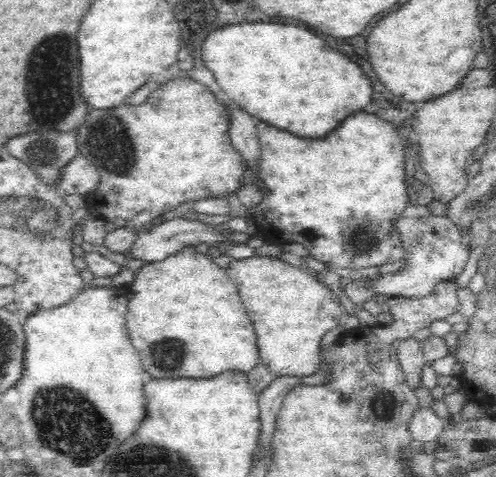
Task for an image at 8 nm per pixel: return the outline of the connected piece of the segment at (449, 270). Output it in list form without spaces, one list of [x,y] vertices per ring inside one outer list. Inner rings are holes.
[[[433,216],[428,218],[403,217],[397,223],[404,250],[407,254],[406,266],[397,273],[383,277],[380,281],[371,280],[369,289],[373,296],[404,298],[424,298],[432,290],[435,282],[454,281],[466,268],[470,254],[471,235],[462,237],[455,223],[448,218]]]

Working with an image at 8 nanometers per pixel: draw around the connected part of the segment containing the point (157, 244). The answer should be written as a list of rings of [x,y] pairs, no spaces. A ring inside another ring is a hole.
[[[176,217],[172,220],[152,226],[148,231],[138,232],[134,244],[126,256],[129,260],[144,260],[146,263],[159,262],[170,255],[177,254],[187,247],[205,249],[208,246],[220,246],[220,244],[247,244],[253,237],[246,232],[233,232],[228,228],[219,228],[216,224],[204,224],[198,220],[186,220],[186,218]]]

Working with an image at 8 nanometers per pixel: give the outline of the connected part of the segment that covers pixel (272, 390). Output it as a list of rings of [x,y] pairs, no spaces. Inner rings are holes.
[[[274,377],[262,394],[258,394],[260,409],[260,451],[271,446],[277,412],[282,408],[285,394],[299,383],[300,377]]]

